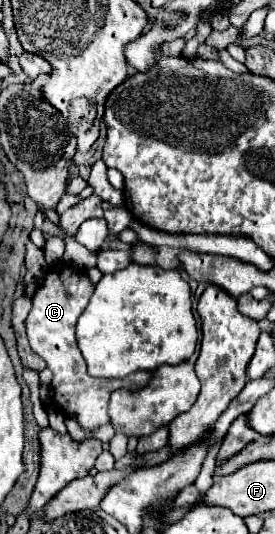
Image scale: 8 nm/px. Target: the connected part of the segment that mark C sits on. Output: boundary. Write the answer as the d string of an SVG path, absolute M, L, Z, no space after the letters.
M68 264L52 268L44 278L42 288L38 288L38 292L34 294L32 298L34 306L26 320L28 342L32 350L46 362L46 366L54 374L52 378L54 400L66 414L72 414L84 428L98 428L110 422L110 418L106 418L106 404L110 400L110 392L118 388L136 390L142 388L142 384L148 384L150 380L149 371L139 371L122 380L98 380L86 372L86 362L78 352L74 330L76 330L76 320L84 312L92 292L94 292L94 284L88 280L84 272L78 272Z

